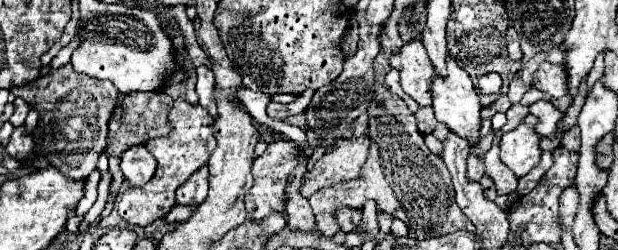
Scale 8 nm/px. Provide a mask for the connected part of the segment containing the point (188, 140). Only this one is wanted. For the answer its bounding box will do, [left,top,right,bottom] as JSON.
[118,98,216,228]

